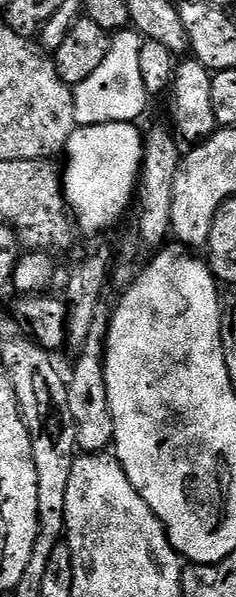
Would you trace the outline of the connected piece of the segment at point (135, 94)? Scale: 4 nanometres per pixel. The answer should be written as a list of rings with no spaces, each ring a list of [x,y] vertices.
[[[121,29],[113,37],[106,60],[102,62],[94,74],[80,84],[75,85],[74,116],[77,127],[100,125],[106,122],[126,121],[135,123],[145,112],[150,103],[146,86],[143,85],[142,70],[139,69],[139,51],[143,37],[135,29]]]

